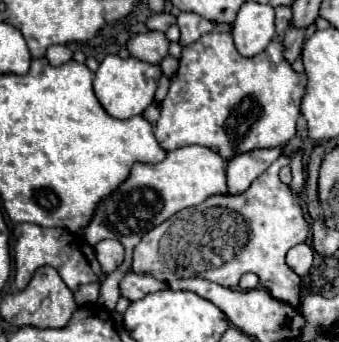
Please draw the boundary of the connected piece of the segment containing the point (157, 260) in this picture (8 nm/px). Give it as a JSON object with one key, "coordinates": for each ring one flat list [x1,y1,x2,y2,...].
{"coordinates":[[281,154,261,176,255,178,249,190,243,194,221,194,211,196,199,206,185,208,165,220,163,224,149,230,143,240,137,244,133,252,133,272,137,274,153,274,157,280,173,280,173,278,207,278,217,282,225,288,237,288,239,278,245,272,255,272,259,276,261,286,281,302,291,304,293,308,299,306,299,288,301,278,289,270,285,264,285,254,295,244,301,244,309,236,309,222,305,220,299,196,279,180,279,170,285,166,285,154]]}

